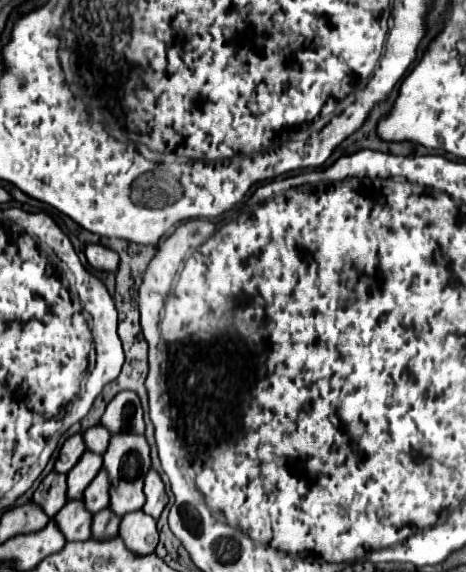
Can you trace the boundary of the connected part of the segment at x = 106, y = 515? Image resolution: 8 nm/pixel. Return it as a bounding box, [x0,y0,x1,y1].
[92,509,120,539]

